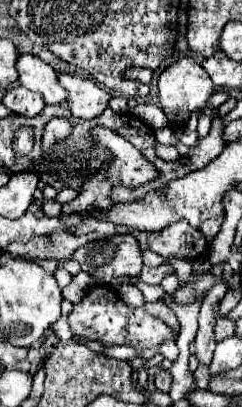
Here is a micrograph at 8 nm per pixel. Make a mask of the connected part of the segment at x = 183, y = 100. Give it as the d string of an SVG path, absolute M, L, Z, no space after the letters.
M184 57L176 61L168 69L164 69L162 75L158 77L158 99L160 99L162 111L166 113L170 125L174 127L184 127L192 111L204 109L212 91L214 91L214 83L210 81L210 75L192 57Z

